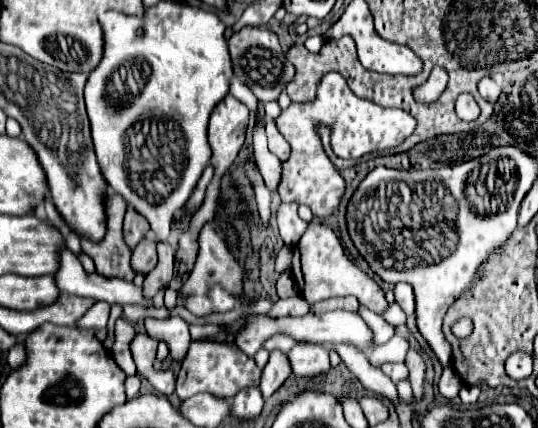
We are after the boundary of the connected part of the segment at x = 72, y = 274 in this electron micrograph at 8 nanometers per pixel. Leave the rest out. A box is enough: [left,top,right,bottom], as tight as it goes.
[53,250,151,306]

